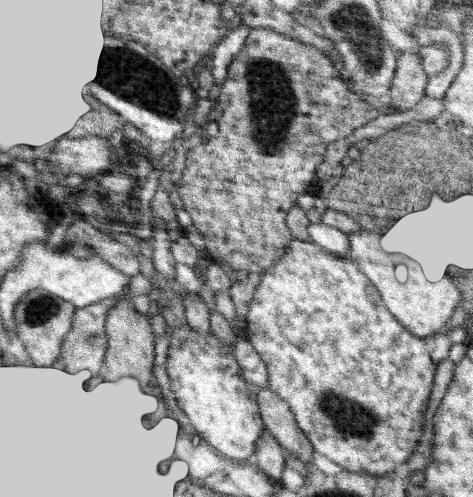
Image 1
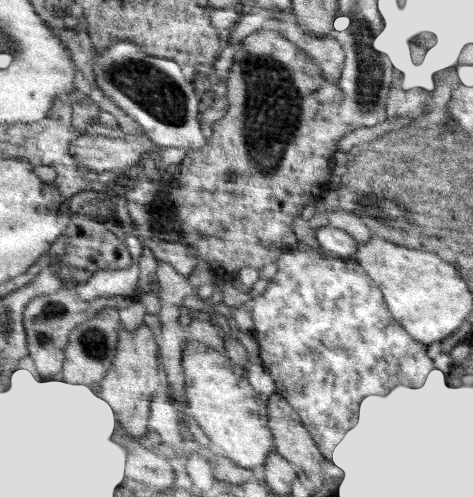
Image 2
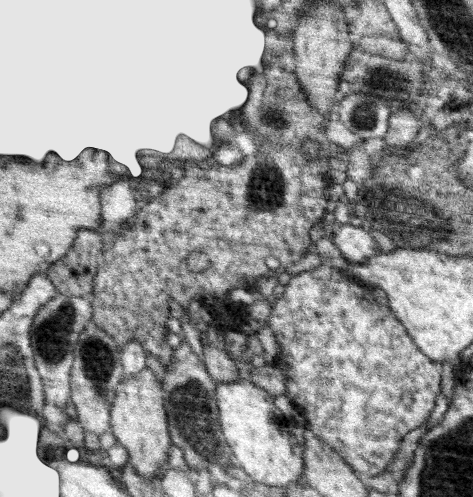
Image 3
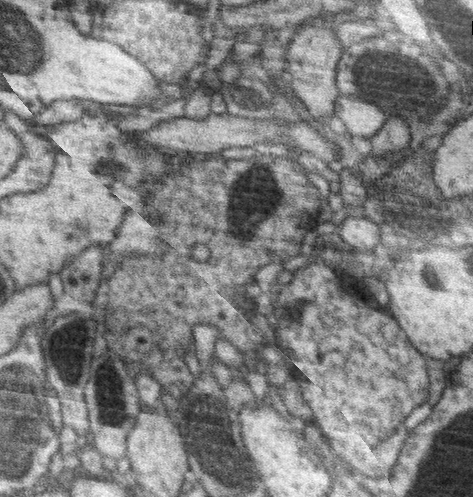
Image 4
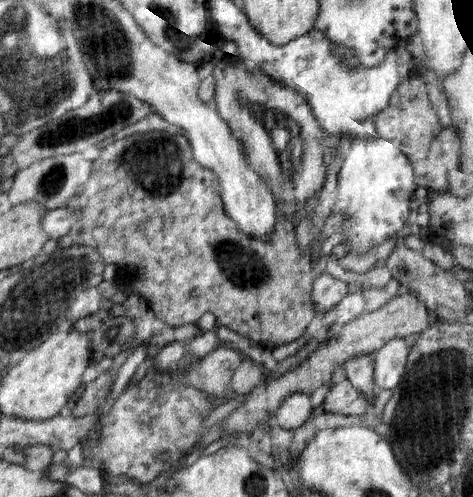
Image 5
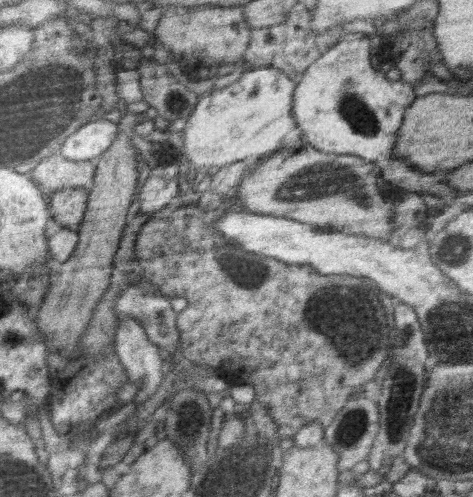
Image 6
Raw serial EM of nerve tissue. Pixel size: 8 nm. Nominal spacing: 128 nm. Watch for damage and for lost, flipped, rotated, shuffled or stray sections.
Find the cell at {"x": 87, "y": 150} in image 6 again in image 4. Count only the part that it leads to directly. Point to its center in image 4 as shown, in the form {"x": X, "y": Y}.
{"x": 360, "y": 118}

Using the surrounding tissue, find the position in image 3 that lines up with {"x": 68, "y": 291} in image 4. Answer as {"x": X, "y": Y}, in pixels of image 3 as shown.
{"x": 58, "y": 280}

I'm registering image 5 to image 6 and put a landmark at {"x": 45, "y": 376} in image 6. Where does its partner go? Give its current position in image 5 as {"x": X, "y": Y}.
{"x": 173, "y": 472}

